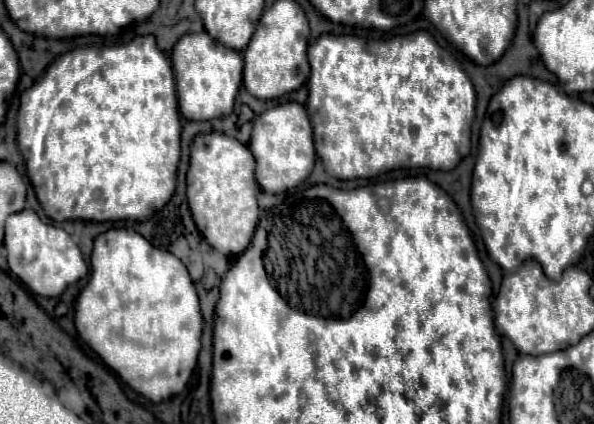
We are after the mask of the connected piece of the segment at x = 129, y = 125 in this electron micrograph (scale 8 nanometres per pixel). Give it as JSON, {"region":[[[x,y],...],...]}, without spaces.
{"region":[[[146,35],[130,43],[86,46],[60,55],[44,75],[22,93],[16,141],[26,162],[30,183],[50,219],[144,221],[154,211],[160,211],[176,189],[180,129],[170,58],[156,47],[152,35]]]}

